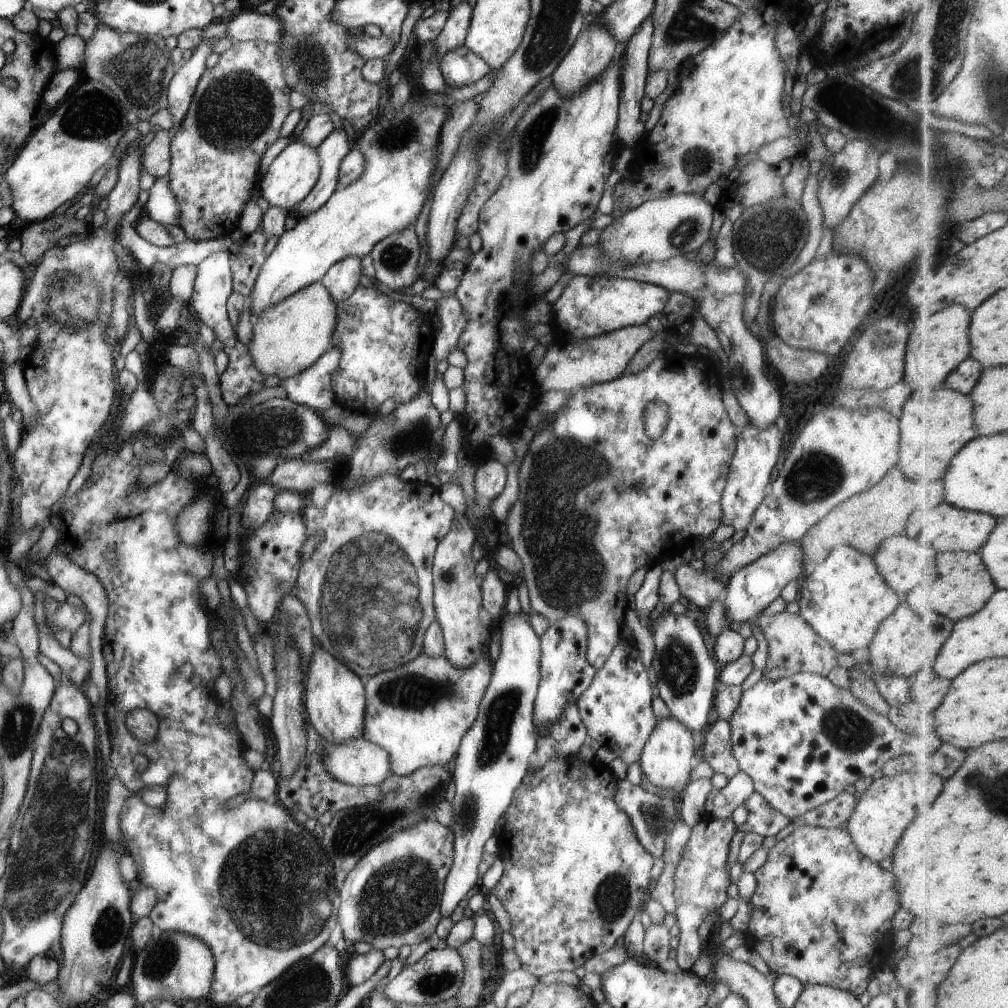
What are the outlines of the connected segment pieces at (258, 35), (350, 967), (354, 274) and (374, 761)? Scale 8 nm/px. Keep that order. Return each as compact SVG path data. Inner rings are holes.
M244 10L231 21L226 21L228 35L234 44L242 41L266 41L276 43L285 33L283 22L274 14L261 14L257 10Z
M376 947L365 954L355 954L350 951L346 956L344 967L347 988L362 984L370 976L374 976L384 961L383 951Z
M355 256L344 257L342 260L332 263L324 276L319 279L337 303L342 303L343 300L350 298L360 284L361 260L360 257Z
M363 736L348 739L340 744L329 743L325 740L324 746L323 763L325 771L341 783L357 787L380 785L391 774L388 751L376 743L366 740Z

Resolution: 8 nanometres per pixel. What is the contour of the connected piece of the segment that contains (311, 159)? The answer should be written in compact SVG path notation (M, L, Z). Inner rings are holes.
M302 141L291 142L276 155L267 172L261 175L257 189L264 205L276 205L293 211L295 206L308 196L321 173L318 151Z

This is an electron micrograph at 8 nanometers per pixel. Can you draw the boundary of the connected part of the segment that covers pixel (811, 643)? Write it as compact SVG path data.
M785 610L774 616L764 616L760 613L757 617L768 641L768 658L763 668L763 676L769 681L777 681L796 673L816 673L826 677L832 668L838 666L838 651L825 638L817 635L799 614Z

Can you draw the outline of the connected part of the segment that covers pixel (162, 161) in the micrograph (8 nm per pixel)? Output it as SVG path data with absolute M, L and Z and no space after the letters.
M154 128L153 139L142 148L142 173L155 178L169 174L171 167L171 140L173 132L163 128Z

